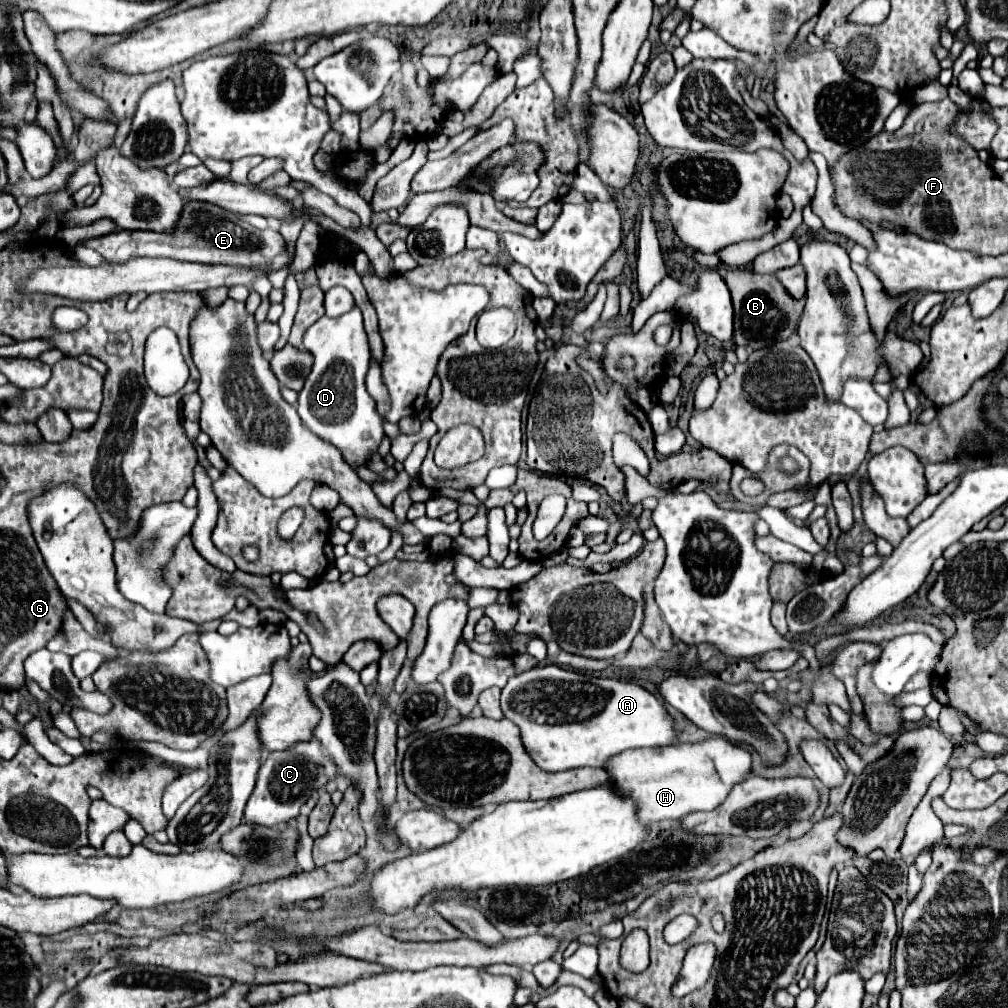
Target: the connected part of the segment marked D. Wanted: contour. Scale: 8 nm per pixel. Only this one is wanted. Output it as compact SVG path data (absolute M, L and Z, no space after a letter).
M355 306L341 318L321 316L313 326L307 328L303 346L311 350L315 358L297 402L297 412L303 424L313 434L339 448L345 462L353 468L369 466L369 460L377 452L385 432L381 416L375 410L375 400L365 390L365 374L369 370L371 354L367 350L367 334L363 330L361 310Z

